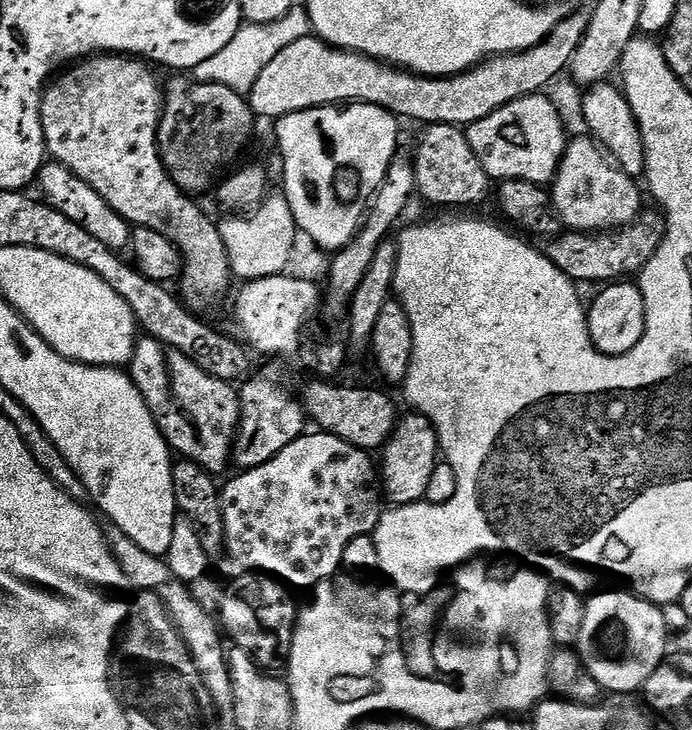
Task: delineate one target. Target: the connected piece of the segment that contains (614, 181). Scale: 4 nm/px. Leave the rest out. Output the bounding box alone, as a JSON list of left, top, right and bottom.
[550,135,642,232]

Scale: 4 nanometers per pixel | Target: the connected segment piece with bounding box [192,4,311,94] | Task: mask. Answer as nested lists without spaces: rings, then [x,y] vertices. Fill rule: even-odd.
[[[300,4],[272,24],[244,24],[238,34],[230,40],[213,58],[206,59],[192,70],[193,79],[207,84],[230,86],[236,92],[247,93],[257,80],[258,74],[269,64],[271,58],[277,56],[286,46],[304,38],[311,33],[311,24],[307,9]]]

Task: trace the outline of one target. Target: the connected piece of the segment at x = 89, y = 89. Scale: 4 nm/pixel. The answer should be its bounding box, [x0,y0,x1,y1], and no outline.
[40,54,234,301]

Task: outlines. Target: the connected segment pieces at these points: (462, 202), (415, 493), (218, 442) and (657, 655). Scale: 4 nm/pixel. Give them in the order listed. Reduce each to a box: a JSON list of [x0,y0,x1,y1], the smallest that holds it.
[[414,124,490,206],[380,412,440,505],[130,338,240,474],[575,590,670,694]]

